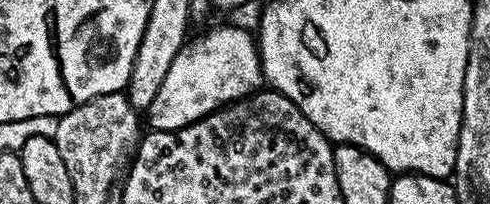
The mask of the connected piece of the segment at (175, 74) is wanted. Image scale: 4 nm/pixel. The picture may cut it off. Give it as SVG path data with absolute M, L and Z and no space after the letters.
M214 27L203 39L187 42L176 53L172 66L160 89L156 89L156 97L150 102L149 126L156 131L178 131L181 127L200 121L213 111L221 111L223 107L239 102L257 92L263 86L262 59L258 56L258 44L255 36L250 35L242 27Z

